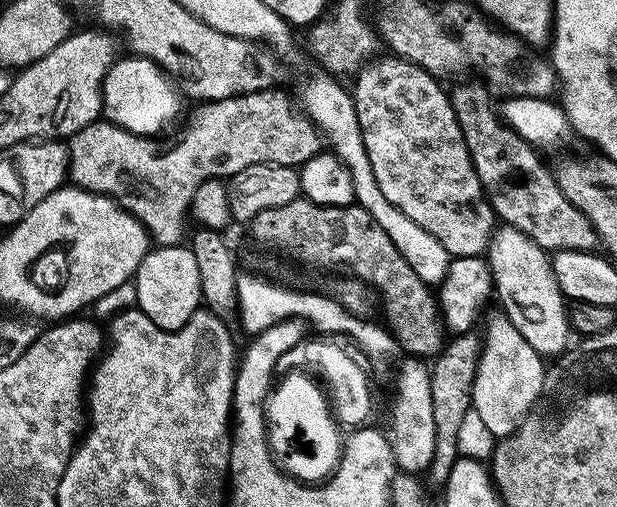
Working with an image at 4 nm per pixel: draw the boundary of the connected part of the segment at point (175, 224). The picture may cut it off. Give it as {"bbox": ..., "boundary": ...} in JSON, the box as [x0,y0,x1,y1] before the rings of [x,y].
{"bbox":[68,89,324,247],"boundary":[[[279,89],[257,91],[247,95],[237,95],[227,99],[203,102],[194,111],[194,116],[186,123],[179,139],[171,143],[148,135],[137,135],[125,131],[109,121],[90,123],[80,129],[68,140],[70,152],[70,170],[68,179],[75,187],[83,187],[96,195],[108,195],[115,199],[125,211],[130,212],[146,227],[151,240],[159,247],[176,247],[183,242],[188,212],[191,210],[196,189],[204,181],[216,178],[223,181],[239,175],[244,169],[261,163],[279,163],[289,167],[301,168],[312,157],[323,150],[324,136],[314,123],[298,106]]]}

